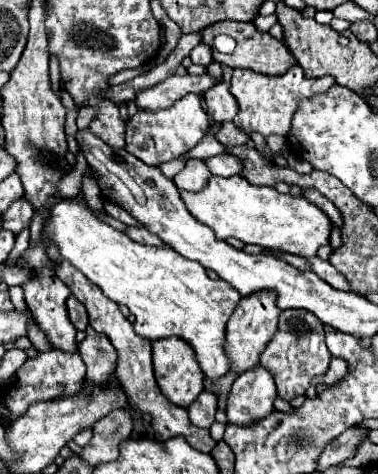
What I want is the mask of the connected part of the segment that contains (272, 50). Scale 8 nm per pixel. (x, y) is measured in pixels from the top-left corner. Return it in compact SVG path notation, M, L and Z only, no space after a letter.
M225 20L225 22L217 22L217 24L213 24L213 26L207 26L207 28L201 30L199 34L201 34L201 42L207 44L207 46L211 46L211 42L213 42L213 38L215 38L217 34L229 34L231 38L235 38L237 46L235 46L235 50L233 50L231 54L221 54L221 52L213 50L213 60L219 62L219 64L227 64L227 66L231 66L231 68L249 68L249 70L255 70L255 72L261 72L261 74L277 76L277 74L283 74L285 70L289 70L289 66L297 64L295 58L289 56L289 50L287 50L287 46L285 46L281 40L269 36L267 32L255 30L255 26L253 26L251 22Z

